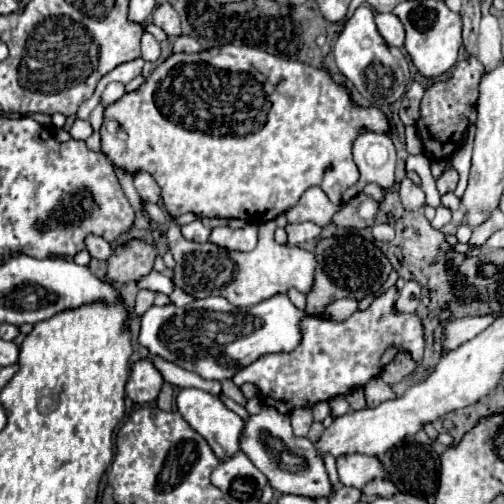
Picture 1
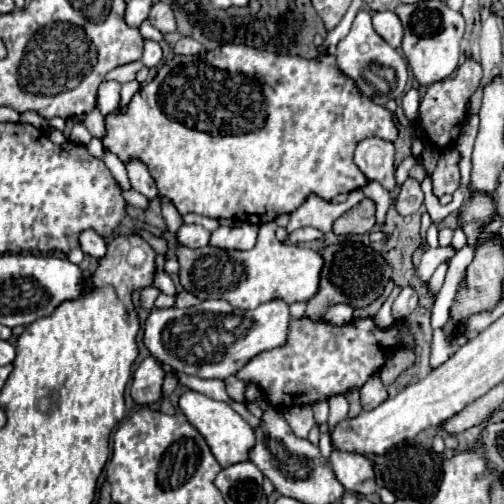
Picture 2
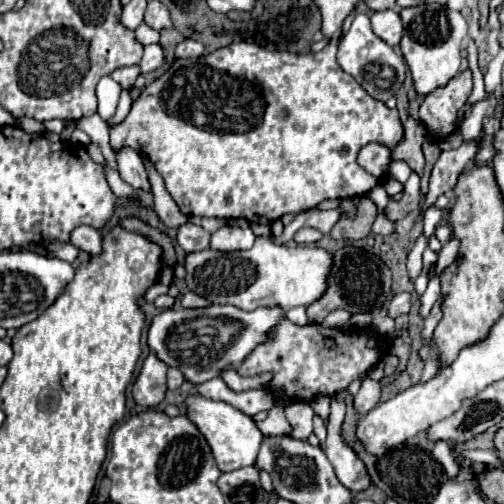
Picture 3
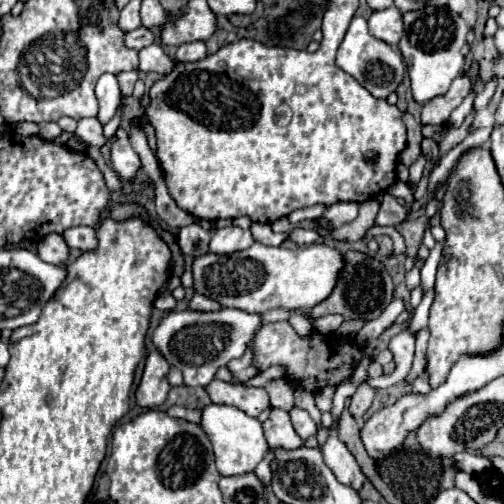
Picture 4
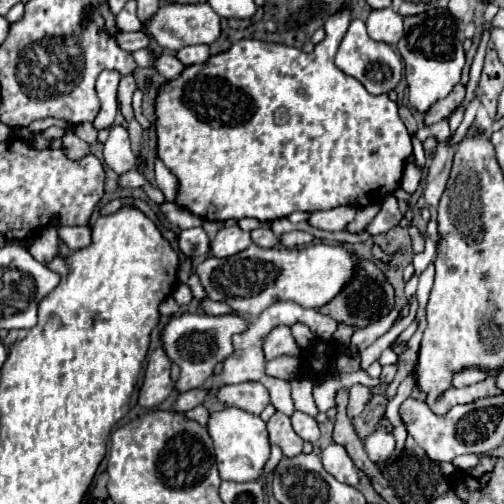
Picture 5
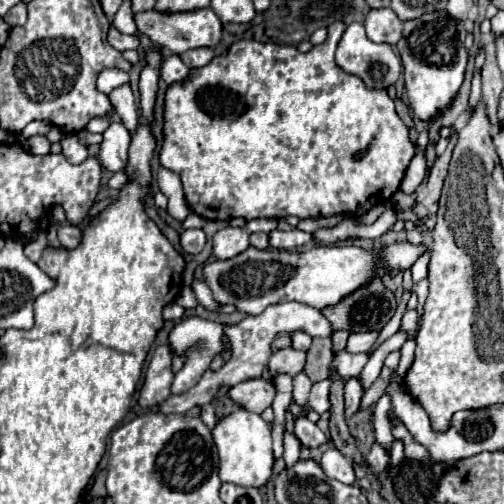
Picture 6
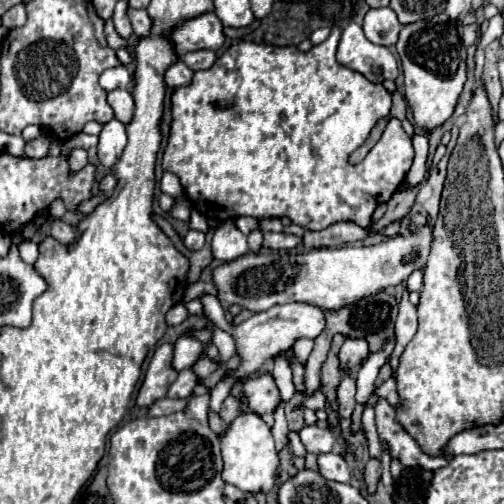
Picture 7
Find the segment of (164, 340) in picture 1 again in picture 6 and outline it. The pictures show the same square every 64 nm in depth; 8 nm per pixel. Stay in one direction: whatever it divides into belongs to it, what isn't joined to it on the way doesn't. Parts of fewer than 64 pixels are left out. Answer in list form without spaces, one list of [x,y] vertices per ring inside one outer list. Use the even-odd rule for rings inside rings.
[[[190,316],[190,318],[182,318],[180,322],[174,324],[174,328],[170,330],[168,342],[172,348],[174,356],[184,356],[184,368],[174,376],[172,382],[172,394],[184,394],[188,392],[192,386],[198,384],[198,380],[202,378],[202,374],[210,368],[212,360],[222,354],[226,350],[224,344],[224,322],[214,322],[214,320],[206,320],[206,318],[198,318],[198,316]]]

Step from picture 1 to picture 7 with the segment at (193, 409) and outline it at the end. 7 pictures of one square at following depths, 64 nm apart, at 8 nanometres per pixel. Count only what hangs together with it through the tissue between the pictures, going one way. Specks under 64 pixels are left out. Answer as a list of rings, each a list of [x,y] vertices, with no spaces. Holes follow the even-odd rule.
[[[242,412],[228,424],[226,432],[218,436],[222,446],[222,480],[228,484],[234,484],[236,488],[244,492],[270,492],[270,488],[276,484],[276,476],[280,470],[278,454],[274,448],[274,438],[270,434],[270,426],[254,412]]]

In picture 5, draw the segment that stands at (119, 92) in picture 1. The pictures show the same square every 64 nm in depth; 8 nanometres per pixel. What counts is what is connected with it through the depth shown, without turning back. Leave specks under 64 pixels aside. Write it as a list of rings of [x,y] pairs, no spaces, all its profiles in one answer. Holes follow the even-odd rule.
[[[104,70],[96,80],[100,112],[94,118],[94,126],[98,130],[102,130],[114,122],[114,116],[118,112],[118,82],[120,82],[120,74],[114,70]]]

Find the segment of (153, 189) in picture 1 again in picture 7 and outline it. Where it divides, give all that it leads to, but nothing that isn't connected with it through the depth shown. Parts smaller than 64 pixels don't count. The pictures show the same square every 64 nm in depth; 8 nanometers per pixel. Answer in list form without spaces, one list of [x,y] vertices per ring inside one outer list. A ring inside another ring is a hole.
[[[110,120],[104,124],[98,142],[98,160],[106,168],[114,168],[126,148],[126,128],[120,120]]]

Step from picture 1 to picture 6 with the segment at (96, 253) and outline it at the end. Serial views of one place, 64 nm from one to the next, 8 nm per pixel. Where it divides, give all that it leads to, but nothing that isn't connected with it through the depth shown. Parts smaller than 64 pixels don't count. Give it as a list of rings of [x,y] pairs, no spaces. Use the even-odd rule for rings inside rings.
[[[62,224],[58,228],[58,238],[62,242],[64,248],[76,248],[80,242],[82,242],[82,228],[78,226],[72,226],[72,224]]]

